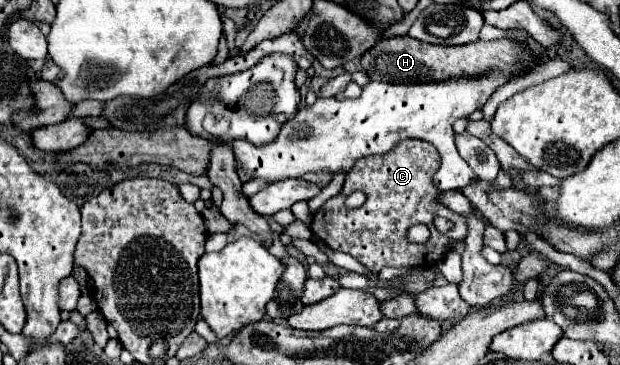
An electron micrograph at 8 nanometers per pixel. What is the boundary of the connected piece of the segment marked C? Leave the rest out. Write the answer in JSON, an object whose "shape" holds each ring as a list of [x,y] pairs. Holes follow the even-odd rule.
{"shape":[[[404,139],[390,153],[360,157],[354,163],[354,169],[346,173],[342,193],[328,199],[314,213],[310,229],[330,249],[352,255],[370,271],[378,273],[386,265],[430,269],[444,257],[446,243],[450,239],[464,239],[468,233],[468,219],[440,203],[440,195],[444,191],[440,191],[432,181],[438,169],[438,149],[422,139]],[[356,189],[366,193],[366,203],[358,211],[350,211],[344,207],[344,197]],[[434,215],[440,215],[452,223],[448,235],[438,233],[438,229],[434,227]],[[416,223],[424,223],[430,229],[430,239],[422,245],[412,245],[406,239],[408,227]]]}

